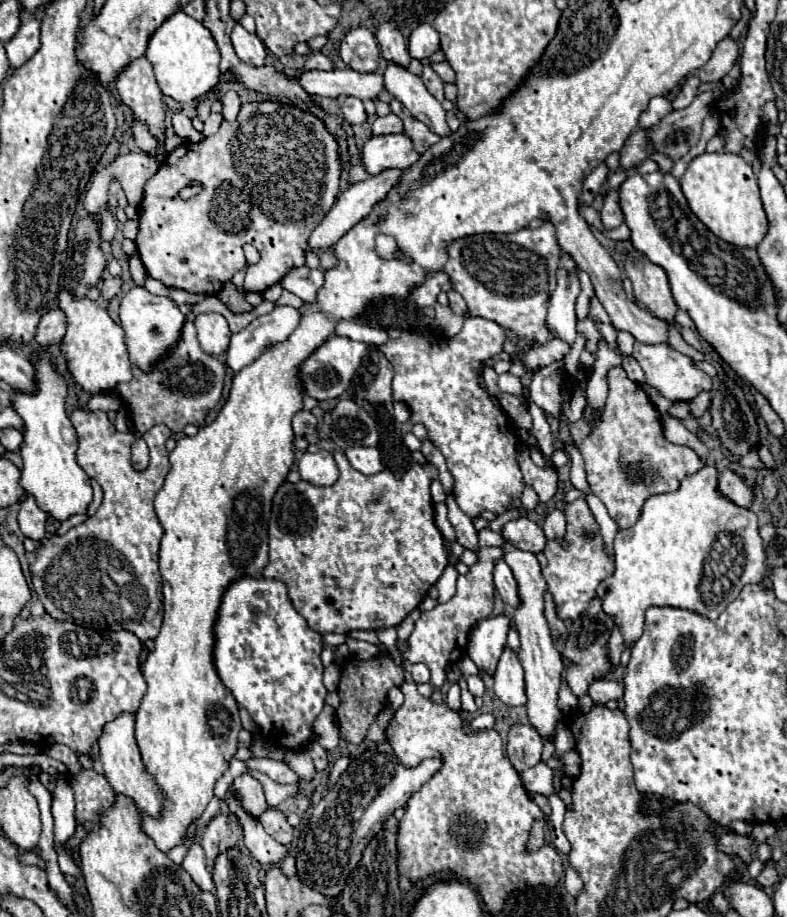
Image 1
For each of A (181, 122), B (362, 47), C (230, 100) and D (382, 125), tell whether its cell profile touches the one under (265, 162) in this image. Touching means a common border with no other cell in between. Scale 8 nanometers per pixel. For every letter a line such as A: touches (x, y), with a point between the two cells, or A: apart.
A: touches (195, 142)
B: apart
C: touches (236, 115)
D: apart

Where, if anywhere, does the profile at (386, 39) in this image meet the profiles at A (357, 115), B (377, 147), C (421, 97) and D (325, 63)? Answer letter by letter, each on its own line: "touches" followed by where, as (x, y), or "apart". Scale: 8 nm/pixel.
A: apart
B: apart
C: touches (397, 63)
D: apart

